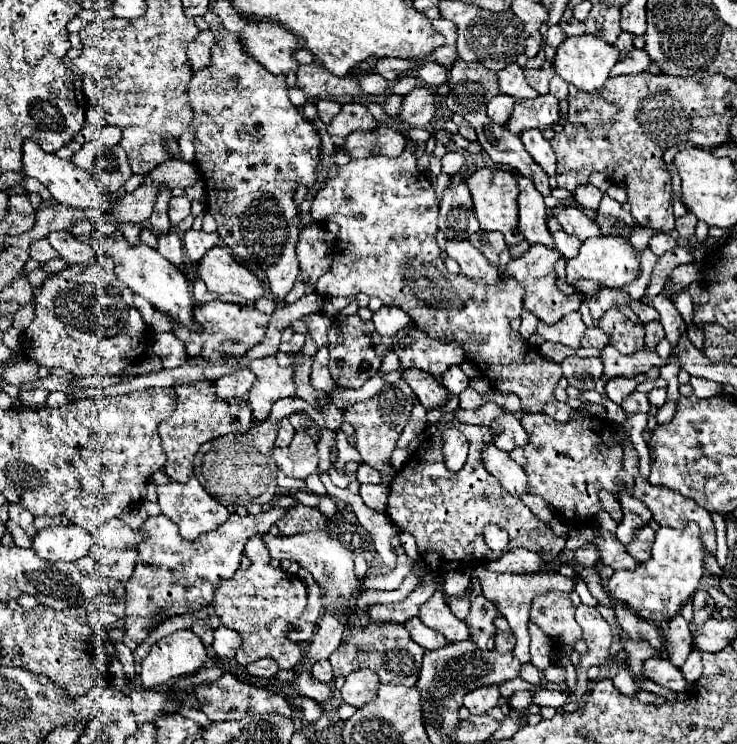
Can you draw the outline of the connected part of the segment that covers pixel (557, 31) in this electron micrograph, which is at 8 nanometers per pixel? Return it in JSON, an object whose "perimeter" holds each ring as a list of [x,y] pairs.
{"perimeter":[[[559,24],[549,26],[549,32],[547,32],[547,44],[545,44],[545,54],[547,54],[547,60],[549,60],[549,62],[553,60],[553,56],[555,56],[555,52],[557,52],[559,44],[561,44],[565,38],[567,38],[567,34],[563,32],[563,28],[561,28]]]}

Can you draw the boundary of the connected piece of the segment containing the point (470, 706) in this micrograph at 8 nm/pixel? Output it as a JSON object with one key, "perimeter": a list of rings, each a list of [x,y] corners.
{"perimeter":[[[485,686],[485,688],[479,688],[471,694],[467,694],[463,698],[463,704],[471,714],[485,714],[489,708],[497,706],[497,700],[499,700],[499,688]]]}

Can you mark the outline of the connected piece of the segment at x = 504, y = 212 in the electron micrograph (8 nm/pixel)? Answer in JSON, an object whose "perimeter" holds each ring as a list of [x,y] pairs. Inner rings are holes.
{"perimeter":[[[495,166],[479,168],[467,178],[467,188],[471,192],[473,210],[475,210],[475,216],[477,216],[479,224],[481,224],[481,230],[503,232],[505,242],[509,246],[519,244],[523,240],[523,234],[519,234],[519,228],[517,228],[517,212],[519,212],[517,194],[519,194],[519,188],[517,188],[515,176],[511,172],[503,172]]]}

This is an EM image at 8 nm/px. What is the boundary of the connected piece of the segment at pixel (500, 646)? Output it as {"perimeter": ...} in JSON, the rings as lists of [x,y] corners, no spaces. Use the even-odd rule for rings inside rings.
{"perimeter":[[[498,631],[495,639],[497,652],[507,652],[514,649],[516,639],[514,635]]]}

